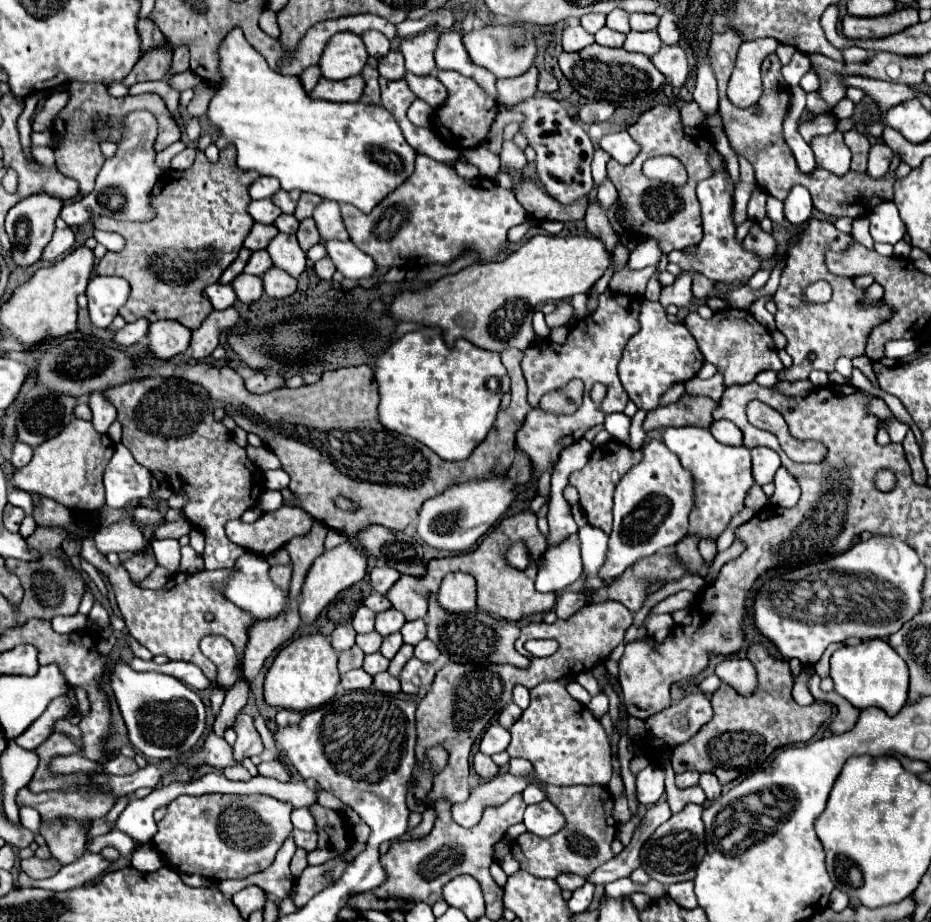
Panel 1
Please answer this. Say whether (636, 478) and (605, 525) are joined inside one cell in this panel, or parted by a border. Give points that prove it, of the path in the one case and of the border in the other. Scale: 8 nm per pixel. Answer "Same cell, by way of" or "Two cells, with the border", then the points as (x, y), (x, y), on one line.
Two cells, with the border (609, 535), (613, 528), (614, 490), (620, 478), (626, 472), (629, 472), (632, 466), (642, 461), (643, 454), (641, 450)

